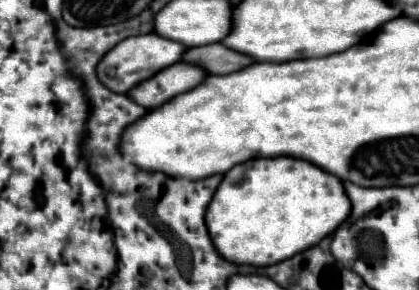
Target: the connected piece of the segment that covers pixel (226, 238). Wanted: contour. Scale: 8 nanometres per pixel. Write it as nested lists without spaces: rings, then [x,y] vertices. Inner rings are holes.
[[[259,157],[225,173],[205,219],[215,247],[227,261],[265,267],[313,247],[347,215],[351,215],[351,201],[335,175],[295,157]]]

